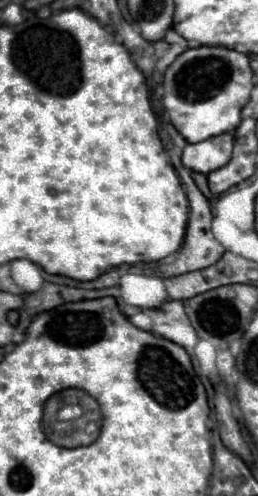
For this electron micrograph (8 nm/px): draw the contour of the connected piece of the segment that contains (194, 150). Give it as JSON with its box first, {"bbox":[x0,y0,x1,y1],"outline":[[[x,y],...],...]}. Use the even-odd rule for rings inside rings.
{"bbox":[182,134,234,174],"outline":[[[220,134],[198,144],[186,144],[182,152],[182,164],[194,172],[210,174],[230,160],[232,142],[234,138],[230,134]]]}

